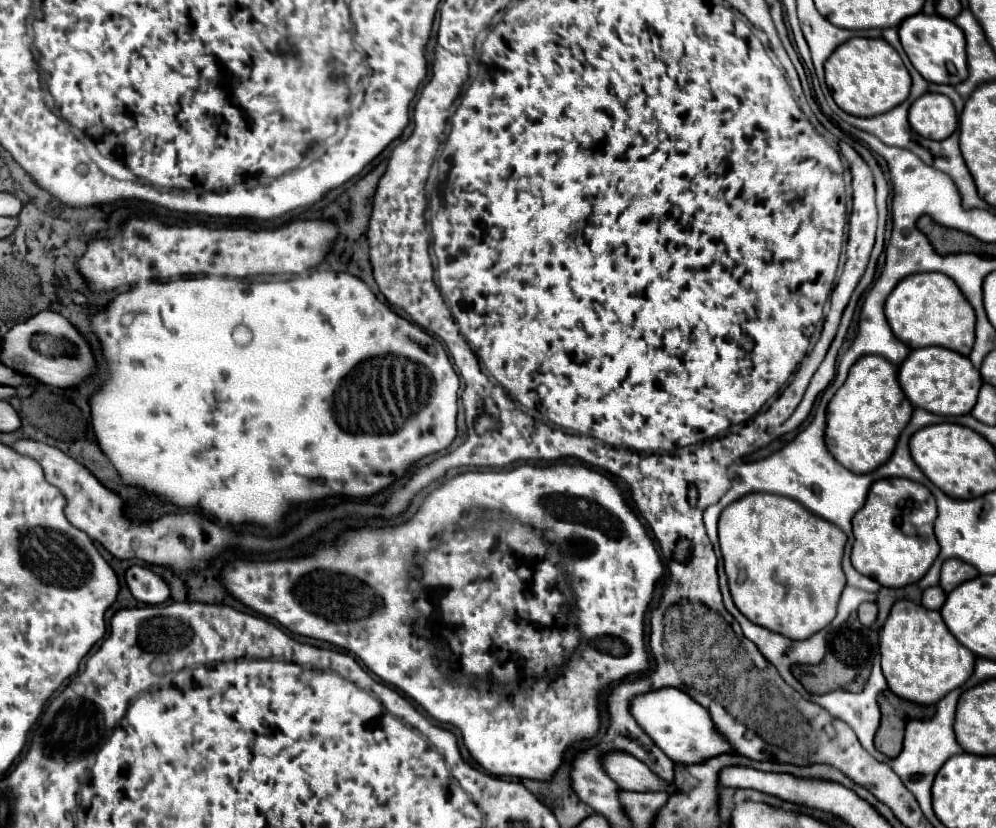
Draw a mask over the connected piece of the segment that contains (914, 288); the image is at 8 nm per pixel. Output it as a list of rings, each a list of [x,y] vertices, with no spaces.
[[[916,273],[916,275],[910,275],[910,277],[902,279],[894,287],[894,291],[888,295],[888,299],[884,303],[884,313],[886,313],[886,319],[888,319],[888,325],[890,325],[892,333],[902,343],[906,343],[910,349],[936,345],[936,347],[958,351],[960,355],[970,355],[970,351],[974,347],[974,323],[976,323],[974,309],[966,301],[966,297],[958,289],[958,285],[944,273]]]

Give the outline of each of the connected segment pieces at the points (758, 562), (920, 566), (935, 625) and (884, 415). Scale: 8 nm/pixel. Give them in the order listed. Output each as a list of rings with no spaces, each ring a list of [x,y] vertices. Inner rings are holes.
[[[750,493],[722,511],[718,535],[732,599],[742,615],[746,615],[752,623],[778,631],[788,639],[808,639],[836,617],[838,599],[846,587],[842,571],[846,535],[836,525],[812,515],[804,505],[788,497]]]
[[[896,477],[872,483],[864,507],[852,519],[856,539],[852,547],[854,569],[876,579],[884,587],[906,587],[918,583],[938,557],[934,519],[936,501],[922,483]],[[904,527],[916,527],[916,533],[906,535]]]
[[[912,601],[894,603],[880,635],[880,653],[890,691],[918,705],[934,705],[960,687],[972,675],[976,661],[976,655],[954,639],[938,611],[928,611]]]
[[[864,355],[852,365],[846,383],[828,403],[824,433],[826,447],[848,471],[870,473],[890,459],[898,435],[908,425],[912,411],[914,407],[900,391],[896,365],[878,355]]]

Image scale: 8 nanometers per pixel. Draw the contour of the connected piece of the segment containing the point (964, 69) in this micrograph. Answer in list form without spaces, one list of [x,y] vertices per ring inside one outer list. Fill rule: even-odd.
[[[912,15],[910,19],[904,19],[904,23],[898,27],[902,47],[916,67],[916,71],[930,83],[946,83],[946,85],[958,85],[968,77],[968,65],[966,65],[966,39],[964,31],[956,27],[954,21],[944,19],[940,15]],[[948,63],[956,67],[956,73],[952,75],[948,71]]]

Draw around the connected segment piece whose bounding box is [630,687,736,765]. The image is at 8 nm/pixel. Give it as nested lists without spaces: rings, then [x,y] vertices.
[[[666,687],[660,691],[650,691],[648,695],[638,695],[632,701],[630,711],[634,719],[640,723],[640,727],[674,763],[692,765],[692,763],[704,763],[704,759],[712,759],[716,755],[736,753],[736,749],[724,739],[724,735],[720,735],[716,723],[712,723],[708,709],[690,699],[690,695],[680,689]]]

